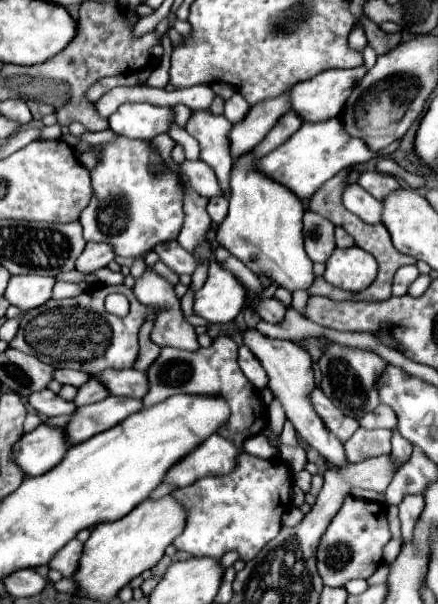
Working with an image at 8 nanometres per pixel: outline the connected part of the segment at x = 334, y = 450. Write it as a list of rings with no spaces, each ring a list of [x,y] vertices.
[[[248,329],[244,333],[244,345],[248,345],[256,357],[260,359],[262,367],[268,373],[268,389],[274,393],[274,397],[284,405],[286,417],[292,421],[296,433],[314,449],[320,451],[322,457],[326,457],[326,461],[330,461],[334,467],[346,467],[348,459],[344,453],[344,447],[340,443],[340,439],[330,433],[330,429],[326,429],[324,421],[318,417],[318,413],[312,407],[310,401],[310,393],[314,391],[316,383],[314,383],[314,371],[312,371],[312,357],[298,347],[294,341],[284,341],[284,339],[268,339],[264,335],[260,335],[256,329]]]

